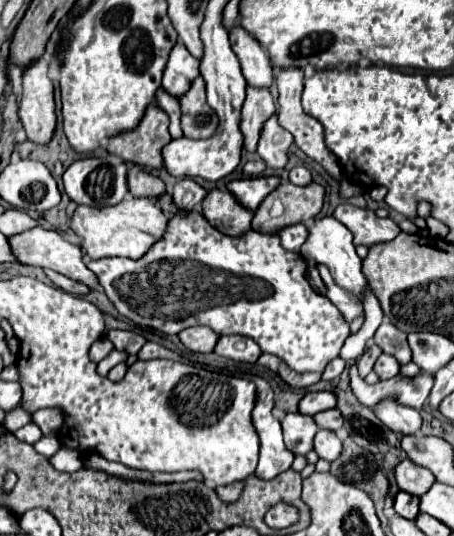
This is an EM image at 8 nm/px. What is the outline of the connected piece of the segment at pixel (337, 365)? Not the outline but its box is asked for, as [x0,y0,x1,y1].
[322,357,344,381]

